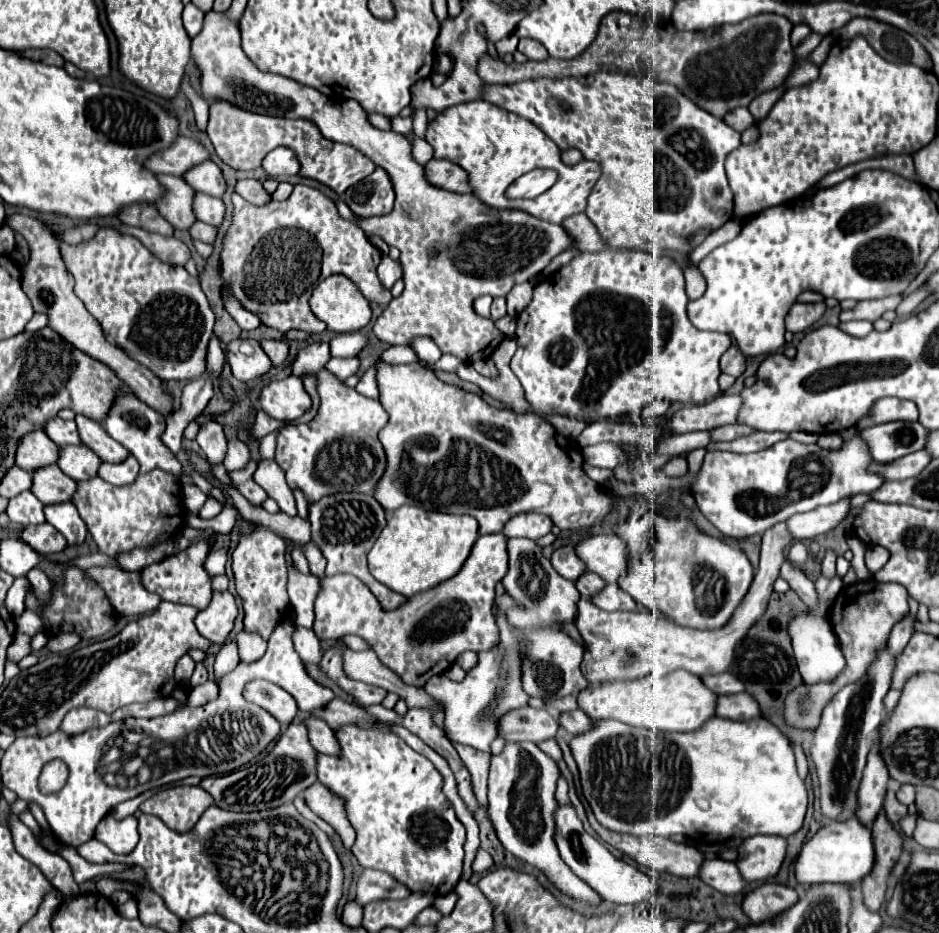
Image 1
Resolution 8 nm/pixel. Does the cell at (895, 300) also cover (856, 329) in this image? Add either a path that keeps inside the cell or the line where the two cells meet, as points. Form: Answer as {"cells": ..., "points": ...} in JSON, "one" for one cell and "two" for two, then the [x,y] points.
{"cells":"two","points":[[840,322],[866,320],[871,321],[874,324]]}

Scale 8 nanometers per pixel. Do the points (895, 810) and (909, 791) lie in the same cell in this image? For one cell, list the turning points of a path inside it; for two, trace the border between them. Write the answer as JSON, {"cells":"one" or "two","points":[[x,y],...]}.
{"cells":"two","points":[[901,784],[896,797],[900,803],[908,806]]}

